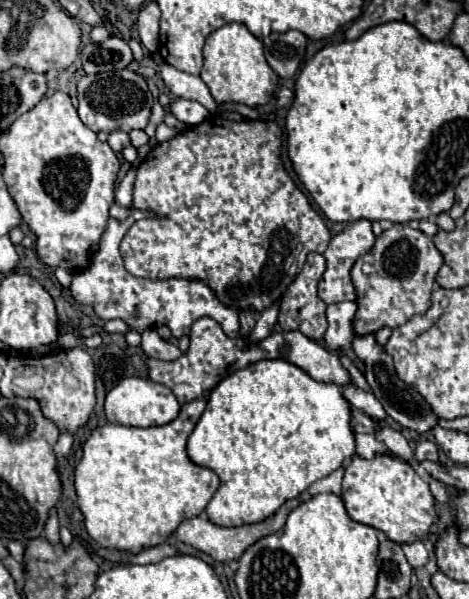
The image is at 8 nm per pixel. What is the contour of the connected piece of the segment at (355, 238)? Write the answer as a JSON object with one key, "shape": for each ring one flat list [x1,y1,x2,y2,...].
{"shape":[[358,219,354,223,350,223,342,233,338,233,336,237,332,237,332,241,328,243,328,249,324,251,326,257,326,271,318,283,318,295,324,303,336,303,336,301,356,301,356,291,350,279,350,271,352,265,356,263,356,259,360,259,364,253,368,253,368,249,372,249,376,237,372,233,372,223,366,219]]}

